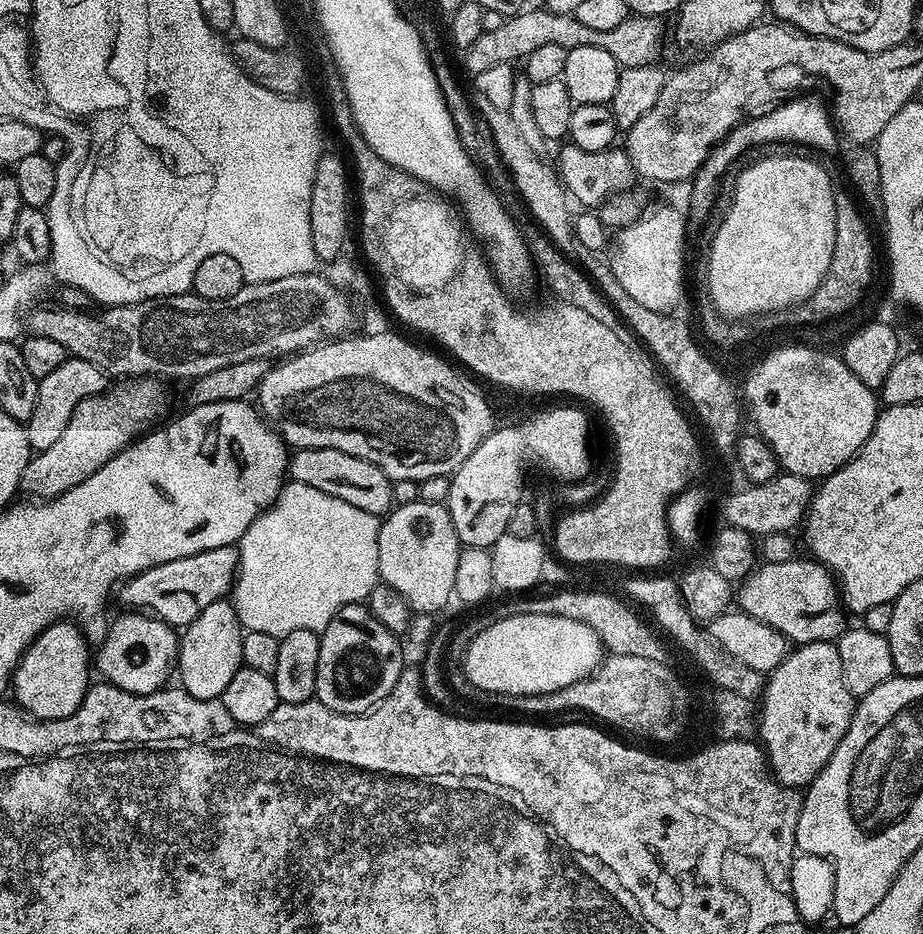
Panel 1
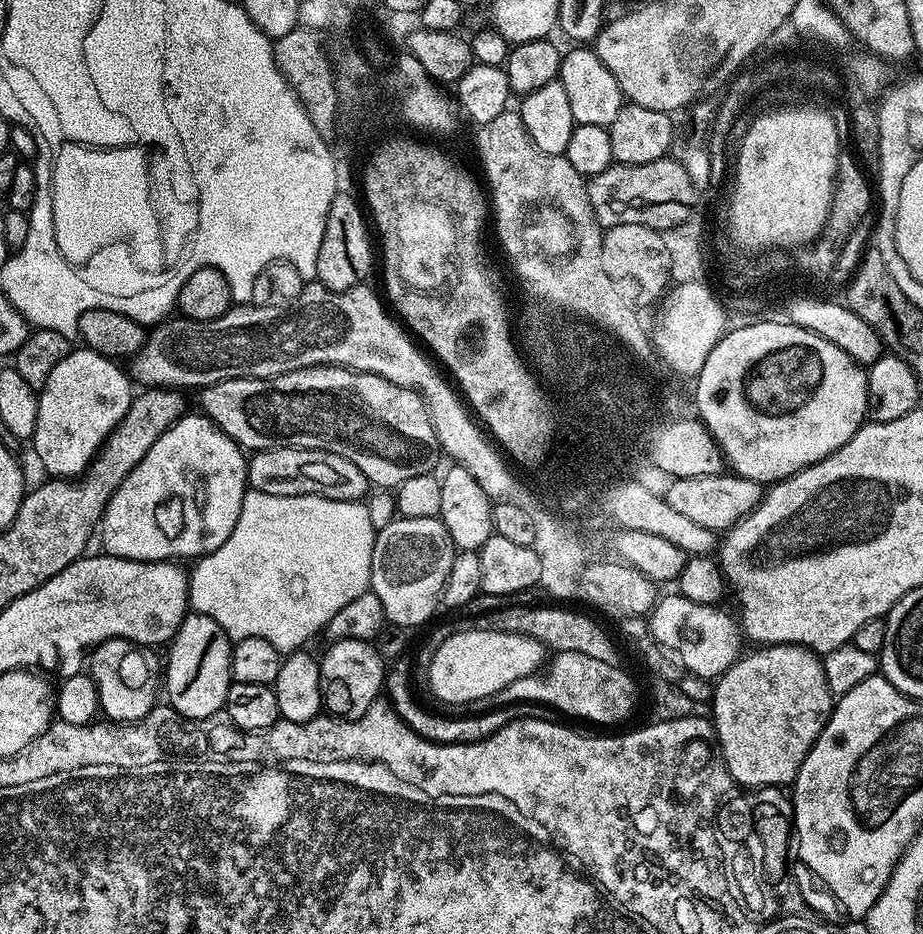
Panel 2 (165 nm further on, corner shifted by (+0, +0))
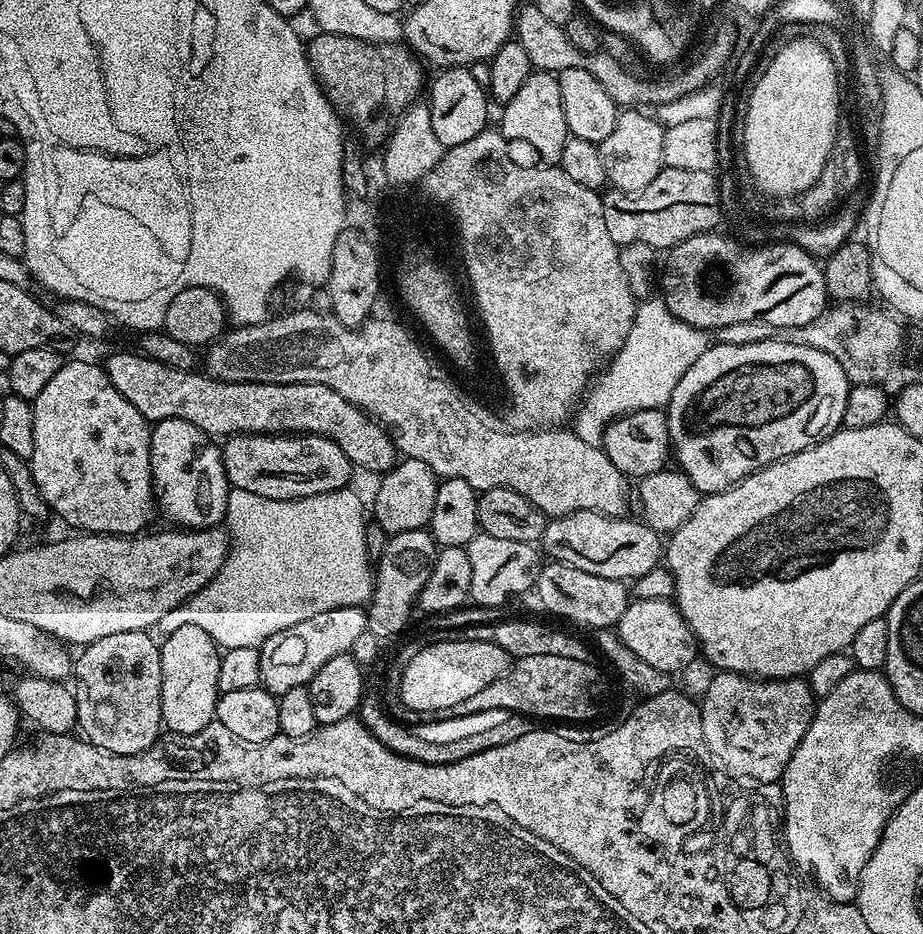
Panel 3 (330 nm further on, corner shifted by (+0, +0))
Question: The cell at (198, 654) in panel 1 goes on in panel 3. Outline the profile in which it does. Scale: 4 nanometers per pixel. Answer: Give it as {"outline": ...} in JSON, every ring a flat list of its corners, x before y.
{"outline":[[178,626,178,630,167,633,163,640,159,645,163,723,173,732,194,734,213,723,216,701,221,693,218,666,222,652,210,634,206,634,206,630,198,630,198,626]]}

